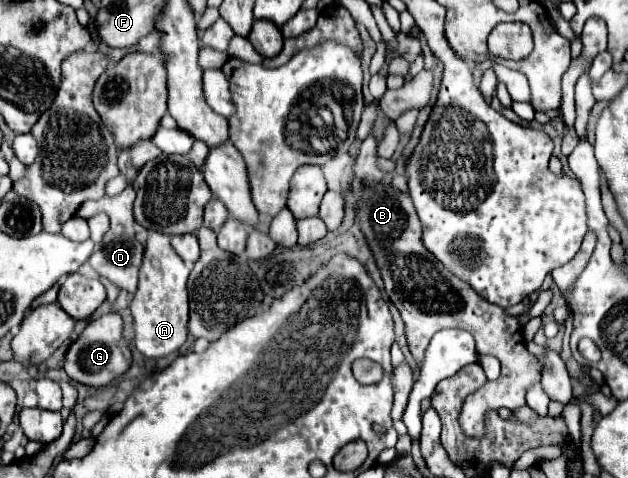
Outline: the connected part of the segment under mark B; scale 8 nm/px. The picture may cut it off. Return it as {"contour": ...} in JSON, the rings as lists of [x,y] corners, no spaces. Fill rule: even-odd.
{"contour":[[[367,183],[361,199],[357,199],[357,223],[377,259],[381,277],[385,281],[385,291],[405,321],[407,345],[417,365],[421,365],[431,337],[445,327],[469,331],[475,339],[475,349],[479,355],[493,355],[501,361],[501,377],[488,381],[475,395],[467,396],[463,402],[463,431],[469,435],[479,435],[483,431],[485,409],[507,407],[515,411],[525,407],[525,391],[529,385],[541,381],[541,365],[525,349],[517,317],[509,315],[503,307],[481,299],[481,295],[477,295],[469,283],[457,279],[457,275],[453,275],[431,251],[427,251],[427,247],[421,243],[423,227],[409,195],[399,193],[391,185]]]}

